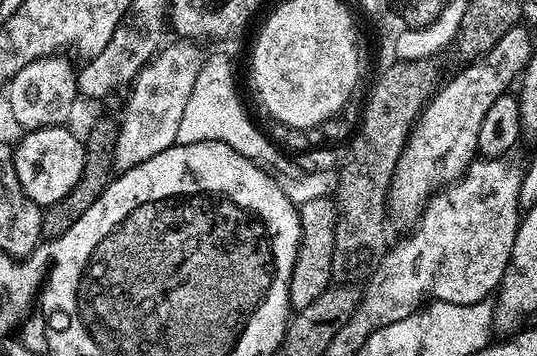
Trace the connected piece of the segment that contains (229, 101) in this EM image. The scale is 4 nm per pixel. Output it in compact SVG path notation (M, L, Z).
M211 56L204 62L199 71L198 79L193 84L191 95L185 106L179 128L177 143L197 143L201 141L217 141L227 143L245 158L256 161L257 164L269 168L282 180L299 179L305 169L293 161L280 146L273 143L272 138L249 119L249 115L237 95L237 87L233 79L233 65L225 57Z

